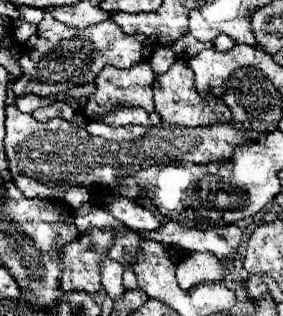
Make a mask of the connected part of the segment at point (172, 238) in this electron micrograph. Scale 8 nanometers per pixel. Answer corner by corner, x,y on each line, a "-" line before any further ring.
169,221
159,231
151,231
151,235
141,235
153,241
161,241
165,245
175,245
183,247
189,251
211,251
219,261
221,259
231,259
229,265
233,265
239,243
241,243
241,229
237,225
227,225
221,229
191,229
183,223

